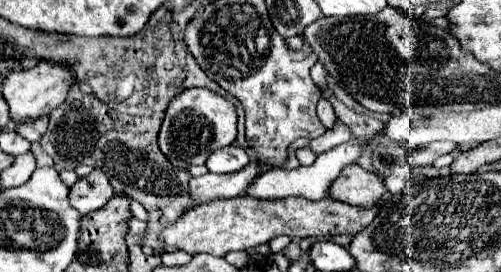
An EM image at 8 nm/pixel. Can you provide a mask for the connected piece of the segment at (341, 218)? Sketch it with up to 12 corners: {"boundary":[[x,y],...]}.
{"boundary":[[236,196],[194,206],[162,232],[192,256],[276,236],[356,236],[372,208]]}

